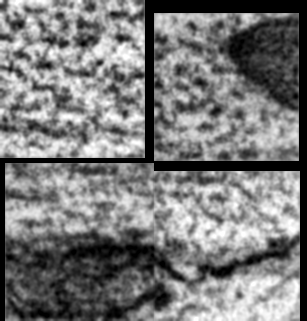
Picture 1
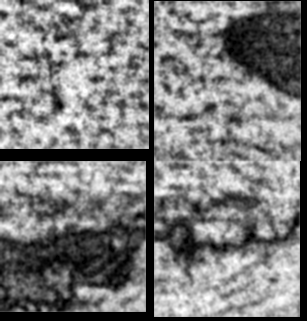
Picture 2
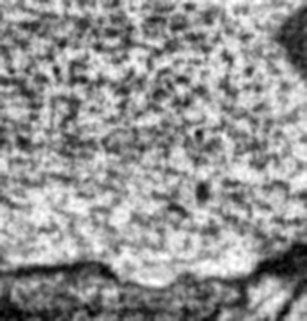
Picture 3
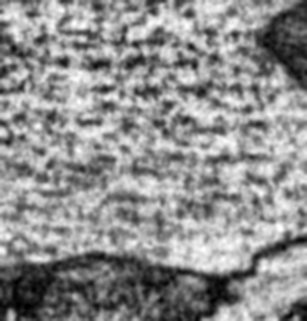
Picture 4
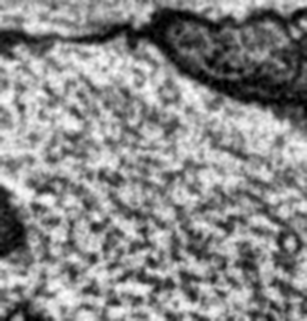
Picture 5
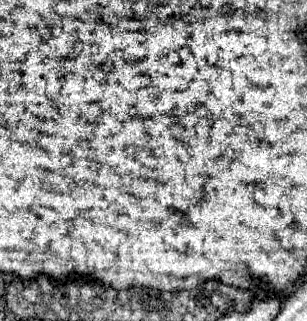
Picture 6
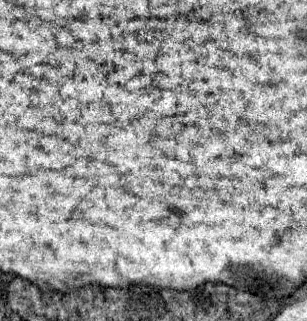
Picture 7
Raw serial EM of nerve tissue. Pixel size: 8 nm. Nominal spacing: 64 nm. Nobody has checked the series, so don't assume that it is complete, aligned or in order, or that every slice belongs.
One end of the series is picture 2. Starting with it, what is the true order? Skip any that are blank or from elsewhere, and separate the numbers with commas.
2, 1, 5, 4, 3, 6, 7

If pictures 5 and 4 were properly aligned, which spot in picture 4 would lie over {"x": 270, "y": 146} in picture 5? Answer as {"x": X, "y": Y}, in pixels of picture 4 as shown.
{"x": 50, "y": 215}

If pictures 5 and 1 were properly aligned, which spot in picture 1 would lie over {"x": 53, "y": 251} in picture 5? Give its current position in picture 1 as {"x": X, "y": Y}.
{"x": 208, "y": 54}

